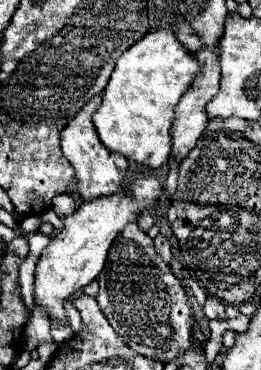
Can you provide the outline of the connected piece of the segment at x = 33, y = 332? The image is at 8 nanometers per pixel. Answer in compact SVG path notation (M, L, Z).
M35 306L31 320L25 326L25 350L31 352L37 348L37 344L49 342L49 340L53 340L51 332L49 332L49 320L47 320L45 312L39 306Z

